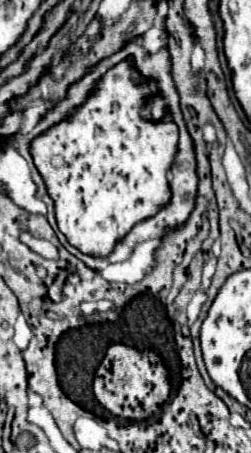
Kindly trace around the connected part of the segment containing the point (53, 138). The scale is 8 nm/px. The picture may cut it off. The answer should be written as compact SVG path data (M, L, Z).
M133 57L111 67L97 83L93 93L83 105L69 113L69 119L49 127L31 141L31 157L45 181L47 193L55 203L55 219L59 231L67 241L85 255L107 257L119 239L123 239L131 227L159 213L171 201L171 187L167 173L177 155L179 131L167 113L161 121L151 121L141 115L145 103L155 95L153 81L143 77L133 63Z

